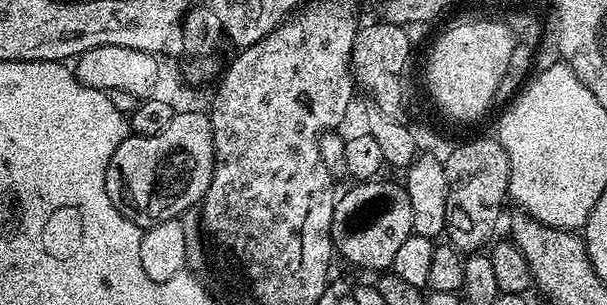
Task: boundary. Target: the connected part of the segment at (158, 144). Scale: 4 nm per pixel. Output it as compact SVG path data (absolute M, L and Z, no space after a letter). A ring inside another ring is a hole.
M203 111L178 113L170 126L158 134L125 136L108 163L106 194L121 209L125 207L124 200L129 200L131 211L137 217L145 216L148 222L175 220L203 201L215 165L211 119Z

